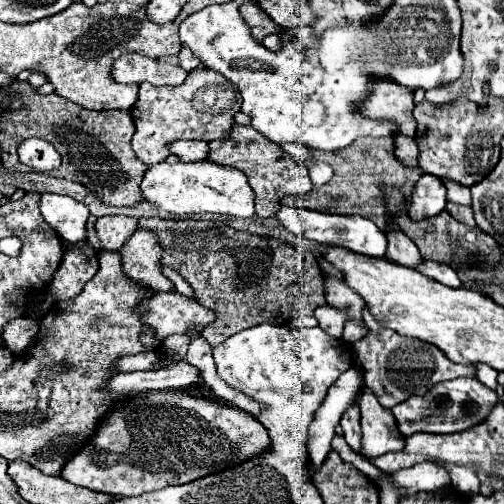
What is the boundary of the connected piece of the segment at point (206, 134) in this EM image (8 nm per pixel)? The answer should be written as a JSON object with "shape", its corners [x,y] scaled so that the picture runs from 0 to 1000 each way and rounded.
{"shape":[[[395,133],[379,141],[363,169],[355,173],[308,173],[284,165],[276,173],[276,196],[260,212],[260,228],[268,240],[268,268],[264,268],[264,300],[272,312],[292,327],[319,323],[335,304],[331,288],[351,276],[450,276],[462,232],[478,216],[478,185],[474,177],[454,165],[438,145]]]}

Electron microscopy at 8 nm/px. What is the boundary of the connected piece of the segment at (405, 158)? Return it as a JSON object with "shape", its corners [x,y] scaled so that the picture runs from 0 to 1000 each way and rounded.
{"shape":[[[788,268],[784,272],[784,312],[796,323],[804,323],[804,331],[831,331],[831,323],[827,323],[827,315],[831,315],[827,280],[819,272]]]}

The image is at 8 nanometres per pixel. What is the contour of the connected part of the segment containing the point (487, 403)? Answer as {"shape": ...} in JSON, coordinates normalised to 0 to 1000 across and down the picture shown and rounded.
{"shape":[[[899,752],[899,756],[867,760],[839,788],[819,788],[788,804],[784,835],[788,835],[792,863],[800,871],[808,871],[819,859],[907,859],[962,831],[962,823],[970,823],[982,800],[986,800],[986,780],[966,772],[946,752]]]}

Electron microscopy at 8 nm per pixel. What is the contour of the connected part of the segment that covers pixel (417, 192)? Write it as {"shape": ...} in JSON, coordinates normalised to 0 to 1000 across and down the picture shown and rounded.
{"shape":[[[843,343],[827,359],[827,367],[815,383],[815,399],[812,399],[812,411],[808,411],[812,435],[839,438],[839,435],[863,431],[883,415],[883,403],[887,403],[883,367],[875,363],[871,351]]]}

